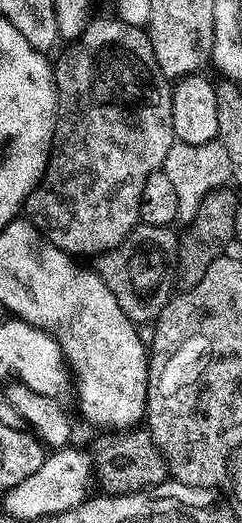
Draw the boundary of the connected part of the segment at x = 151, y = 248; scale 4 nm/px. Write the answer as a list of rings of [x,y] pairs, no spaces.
[[[137,224],[118,247],[95,258],[94,272],[110,287],[110,295],[118,299],[118,307],[126,311],[133,323],[155,322],[162,307],[166,307],[169,297],[173,296],[172,276],[178,273],[178,237],[172,231],[167,225]]]

